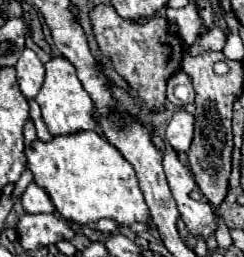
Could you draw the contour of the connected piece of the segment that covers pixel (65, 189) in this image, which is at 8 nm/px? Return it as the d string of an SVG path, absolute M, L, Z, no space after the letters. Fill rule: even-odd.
M77 132L69 136L55 136L51 142L35 140L31 146L25 148L25 156L27 156L27 168L33 172L35 182L47 190L57 212L65 220L77 222L77 224L93 224L101 218L111 218L119 226L129 226L133 222L143 222L151 226L149 208L143 200L143 192L139 188L135 170L123 158L123 154L115 146L107 144L107 140L103 140L97 132Z

